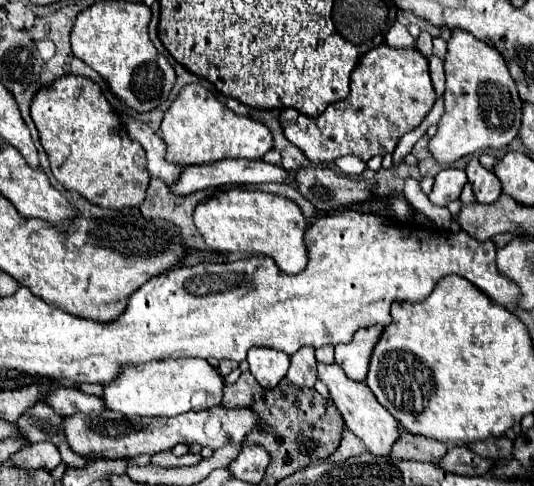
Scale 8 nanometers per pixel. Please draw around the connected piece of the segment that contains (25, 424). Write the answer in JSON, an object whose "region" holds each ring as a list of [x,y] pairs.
{"region":[[[36,402],[32,408],[28,408],[28,410],[16,420],[16,428],[18,428],[30,442],[44,442],[44,440],[52,442],[52,444],[60,450],[64,464],[74,466],[74,468],[82,468],[82,466],[88,464],[88,462],[84,462],[84,458],[76,458],[76,454],[72,454],[72,448],[68,446],[68,442],[66,442],[66,438],[64,438],[64,430],[60,430],[60,422],[62,422],[62,418],[60,418],[48,404]]]}

